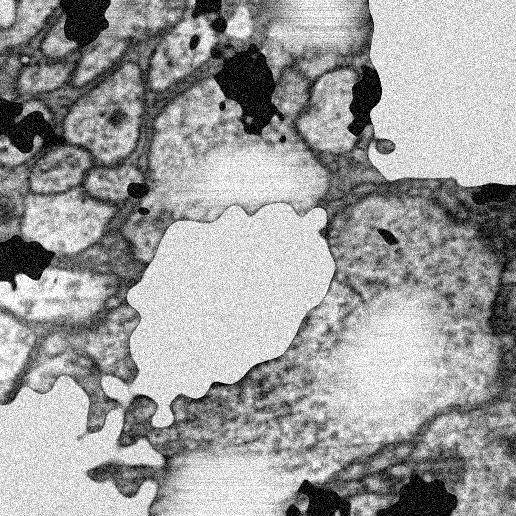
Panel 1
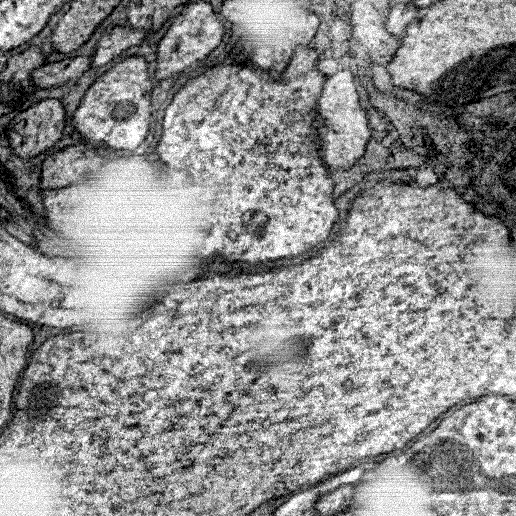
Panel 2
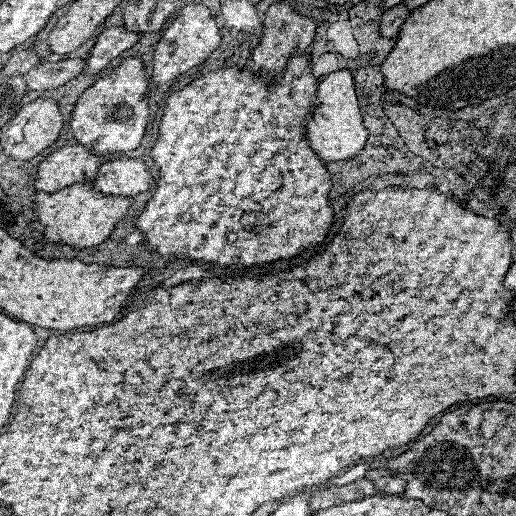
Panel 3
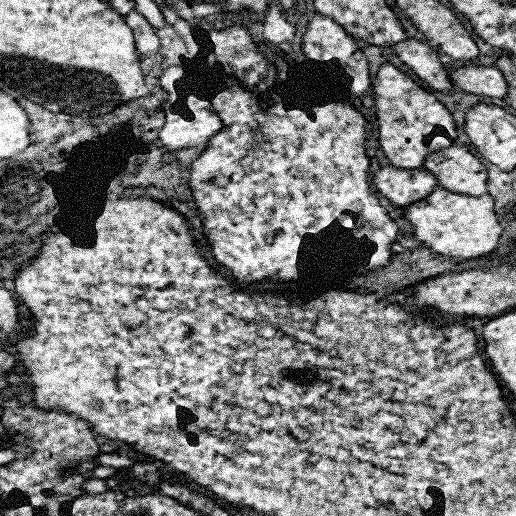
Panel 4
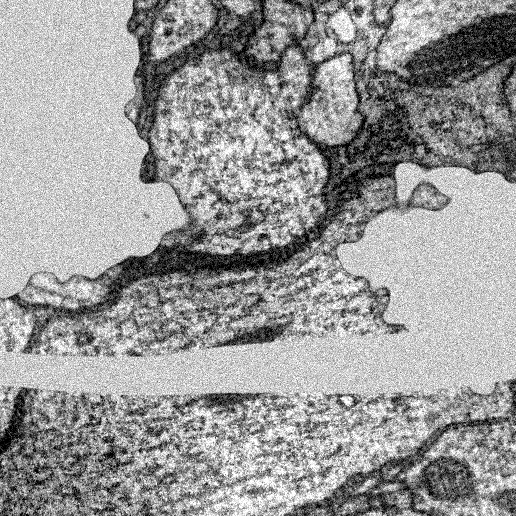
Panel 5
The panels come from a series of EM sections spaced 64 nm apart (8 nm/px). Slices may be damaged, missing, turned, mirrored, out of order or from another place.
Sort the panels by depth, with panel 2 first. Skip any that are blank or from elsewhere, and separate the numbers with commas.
2, 3, 5, 1, 4

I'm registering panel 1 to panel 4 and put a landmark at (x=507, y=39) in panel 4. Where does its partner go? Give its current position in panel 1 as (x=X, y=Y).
(x=8, y=39)

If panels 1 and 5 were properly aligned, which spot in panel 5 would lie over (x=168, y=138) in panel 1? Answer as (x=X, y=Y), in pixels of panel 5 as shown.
(x=167, y=121)

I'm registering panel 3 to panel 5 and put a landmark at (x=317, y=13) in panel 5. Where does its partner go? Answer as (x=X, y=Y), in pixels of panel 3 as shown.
(x=318, y=27)

